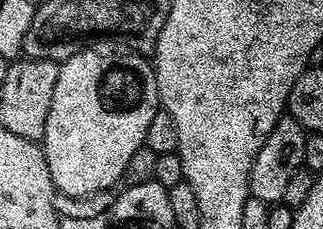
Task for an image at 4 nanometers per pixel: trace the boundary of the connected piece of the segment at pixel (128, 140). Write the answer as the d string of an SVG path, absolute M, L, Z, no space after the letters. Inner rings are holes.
M84 47L59 65L57 87L53 87L53 103L42 139L43 154L49 163L49 175L56 190L70 197L88 197L120 184L129 159L145 145L149 122L160 108L157 79L150 60L142 52L98 53L95 47Z

